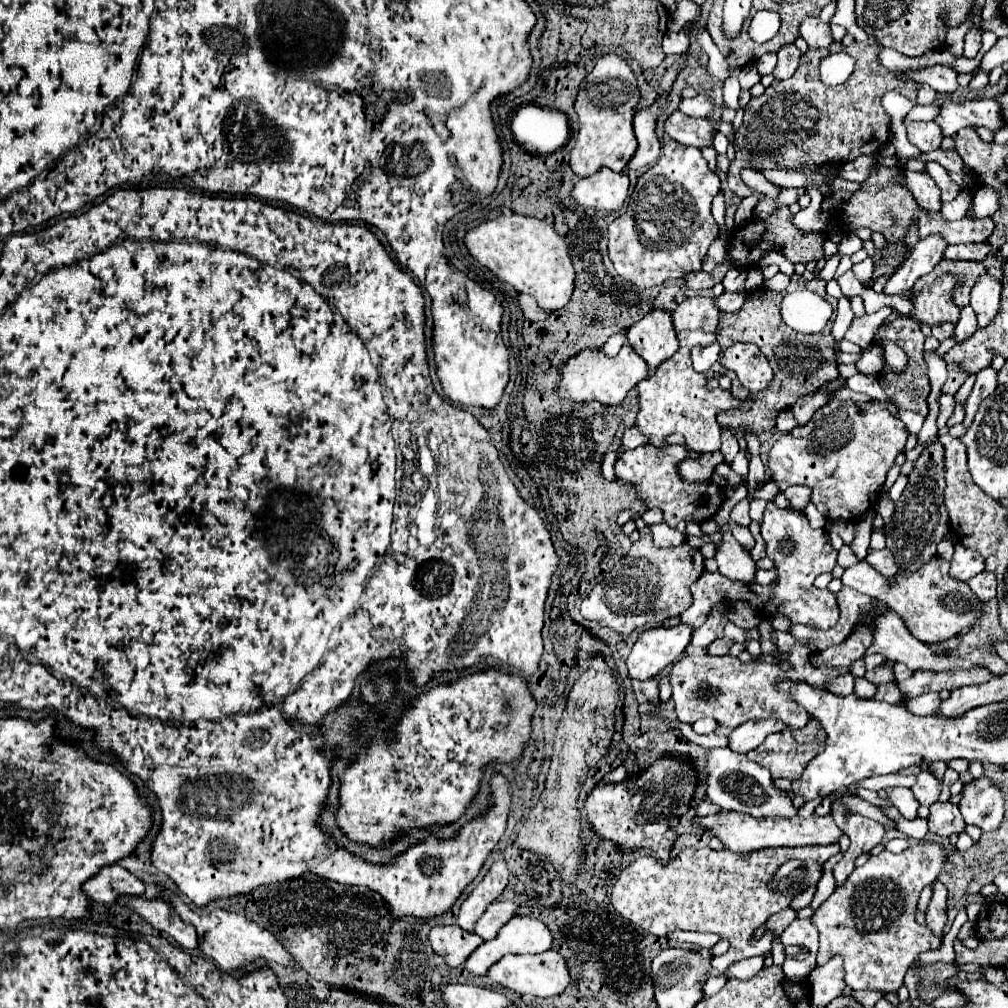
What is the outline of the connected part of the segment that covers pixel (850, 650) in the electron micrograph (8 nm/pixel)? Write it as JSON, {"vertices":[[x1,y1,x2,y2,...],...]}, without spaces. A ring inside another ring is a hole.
{"vertices":[[861,627,861,631,853,631,853,635,845,639,845,643,839,643,837,647,829,647,819,655,831,667,851,667,857,659,865,655,869,643,871,643,871,635,869,631,865,631,865,627]]}

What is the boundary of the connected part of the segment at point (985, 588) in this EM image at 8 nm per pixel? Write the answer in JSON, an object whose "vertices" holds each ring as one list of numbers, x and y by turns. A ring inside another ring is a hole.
{"vertices":[[983,571,981,575,973,577,967,581,973,587,973,593,981,599,981,601,989,601,997,595,997,577,991,571]]}

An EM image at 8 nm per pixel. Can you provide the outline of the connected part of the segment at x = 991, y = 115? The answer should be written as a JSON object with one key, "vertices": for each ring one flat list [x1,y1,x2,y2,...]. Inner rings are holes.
{"vertices":[[945,99,941,103,937,125,943,129,943,135,953,135,963,127,987,127,989,131,999,131,1003,127,1001,105,997,99,965,99,961,103]]}

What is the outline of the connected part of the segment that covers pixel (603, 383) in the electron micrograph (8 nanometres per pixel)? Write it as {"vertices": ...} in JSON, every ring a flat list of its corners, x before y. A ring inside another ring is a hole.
{"vertices":[[625,343,617,357,605,357,601,351,583,351,575,355,569,363,561,367,561,383,559,383,559,395,565,399,573,399,577,403,585,401,599,401,603,405,617,405,621,403,627,393,643,379,649,377,647,363,633,351,629,343]]}

